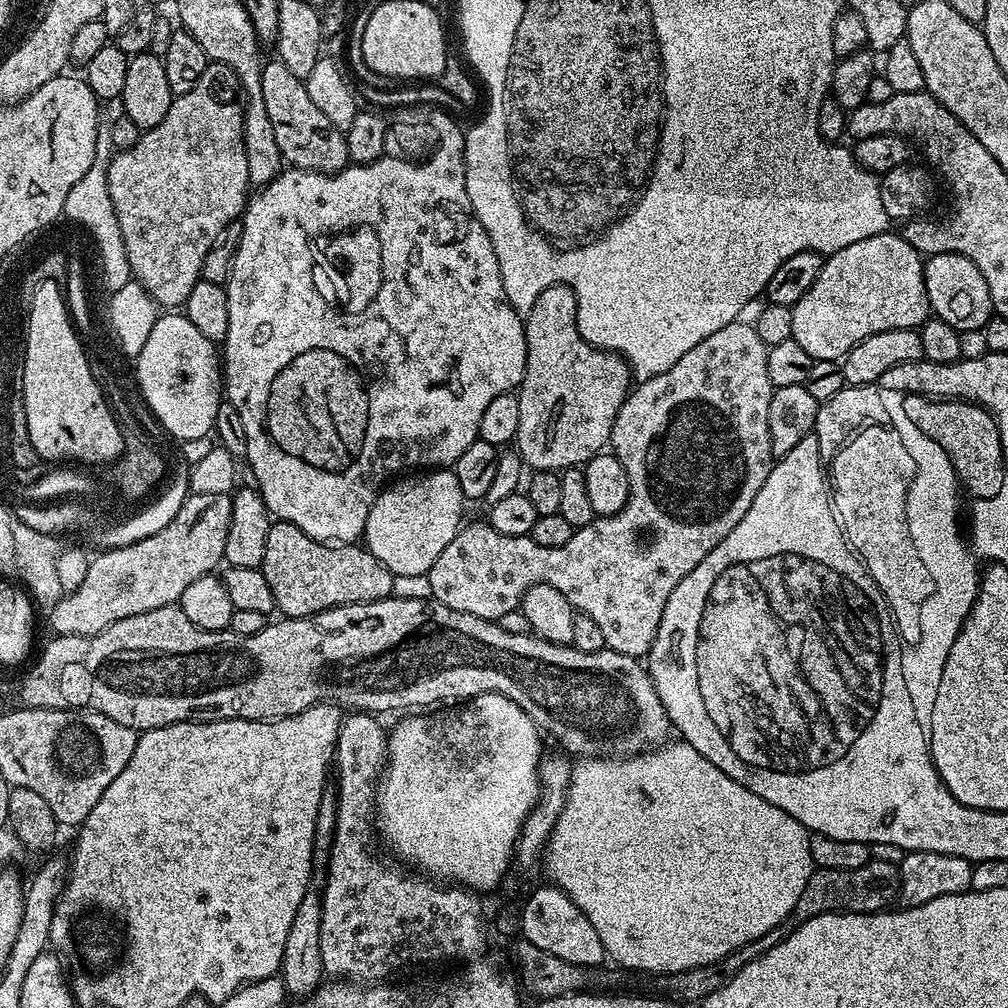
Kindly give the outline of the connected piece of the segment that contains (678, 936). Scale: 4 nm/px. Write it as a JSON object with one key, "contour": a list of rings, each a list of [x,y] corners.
{"contour":[[[677,742],[677,744],[672,743],[665,743],[655,750],[641,752],[627,758],[584,758],[579,762],[573,763],[572,777],[568,783],[568,793],[564,799],[562,810],[556,819],[554,830],[548,835],[548,846],[542,857],[542,868],[548,871],[548,876],[552,879],[549,881],[555,887],[563,890],[575,902],[578,910],[582,910],[582,914],[586,914],[586,918],[590,918],[590,926],[594,926],[594,930],[604,947],[607,959],[609,961],[617,960],[624,968],[633,968],[636,972],[652,972],[651,974],[684,972],[693,970],[694,967],[710,966],[711,963],[718,962],[719,959],[725,958],[726,955],[738,950],[739,947],[746,946],[747,943],[754,942],[755,939],[761,938],[764,934],[769,933],[770,930],[778,926],[795,909],[798,898],[801,897],[802,890],[805,889],[806,882],[809,881],[814,869],[812,859],[810,858],[810,833],[807,828],[802,826],[802,822],[790,818],[790,814],[786,814],[786,810],[782,810],[778,806],[766,802],[766,798],[758,798],[758,794],[754,794],[750,790],[746,790],[746,786],[734,782],[734,778],[722,774],[722,770],[718,770],[718,766],[714,766],[714,762],[702,758],[702,754],[698,754],[698,750],[694,750],[694,746],[683,742]]]}

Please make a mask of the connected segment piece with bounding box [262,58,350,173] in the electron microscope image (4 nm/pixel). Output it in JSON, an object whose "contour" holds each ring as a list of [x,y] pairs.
{"contour":[[[272,58],[269,64],[267,61],[262,67],[262,99],[266,101],[266,111],[270,113],[270,122],[274,122],[274,138],[278,138],[278,150],[291,167],[327,173],[341,172],[343,168],[349,167],[350,161],[344,133],[336,129],[334,122],[326,119],[322,110],[318,110],[318,106],[314,106],[304,81],[290,74],[290,70],[286,70],[286,66],[278,58]]]}

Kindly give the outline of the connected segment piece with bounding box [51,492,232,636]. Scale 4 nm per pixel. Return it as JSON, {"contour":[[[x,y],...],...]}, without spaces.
{"contour":[[[192,492],[170,524],[158,533],[132,545],[101,551],[101,556],[93,555],[86,578],[74,592],[53,603],[51,631],[58,636],[93,636],[122,618],[175,605],[194,578],[215,573],[221,567],[231,517],[229,493]]]}

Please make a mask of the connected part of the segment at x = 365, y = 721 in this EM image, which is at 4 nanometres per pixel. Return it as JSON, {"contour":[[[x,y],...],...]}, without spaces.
{"contour":[[[348,715],[343,717],[334,749],[337,826],[333,834],[326,886],[321,896],[321,954],[325,973],[348,982],[384,982],[387,976],[411,964],[436,964],[439,960],[456,959],[468,962],[479,957],[484,948],[481,897],[467,888],[445,886],[432,878],[415,880],[411,871],[403,872],[387,864],[376,853],[374,809],[377,807],[378,785],[388,763],[388,732],[376,721],[379,719],[375,715]]]}

